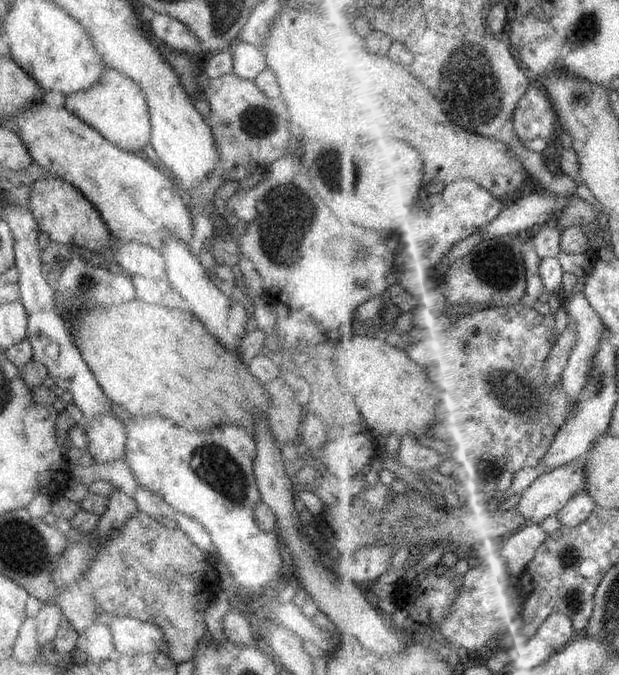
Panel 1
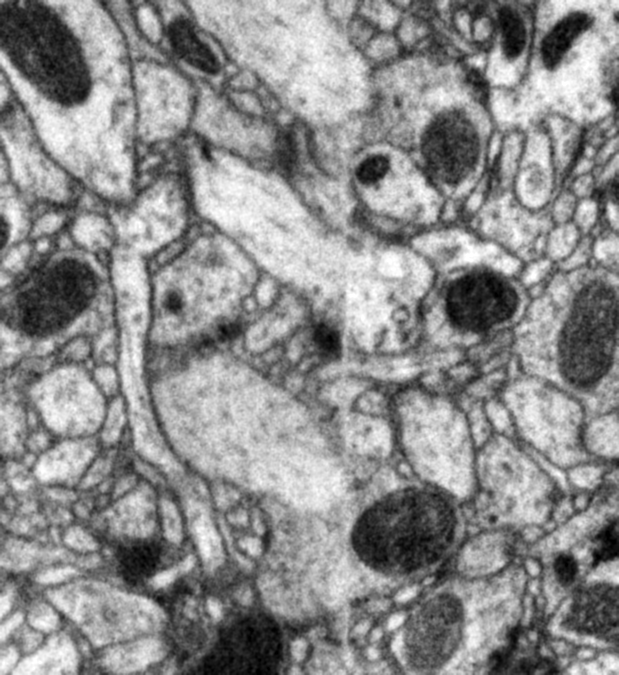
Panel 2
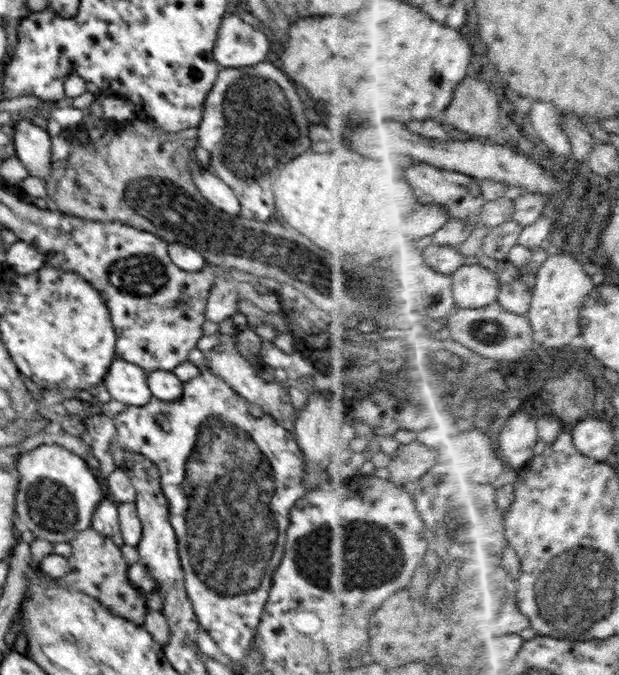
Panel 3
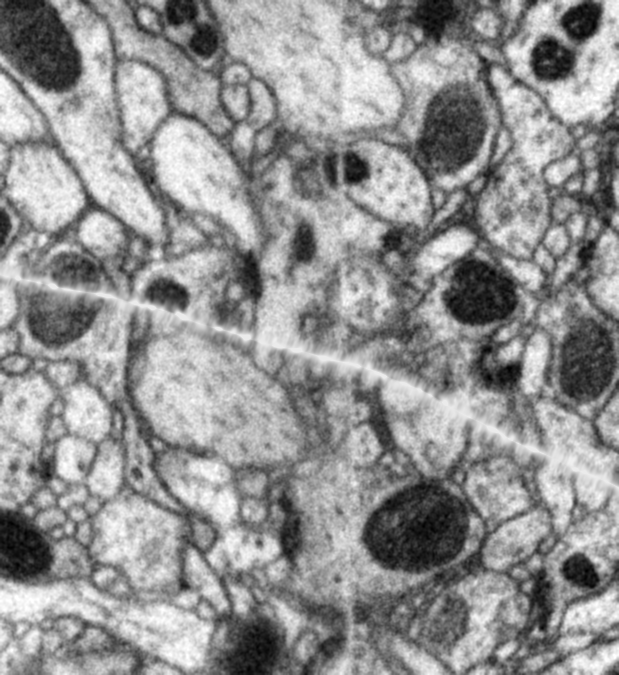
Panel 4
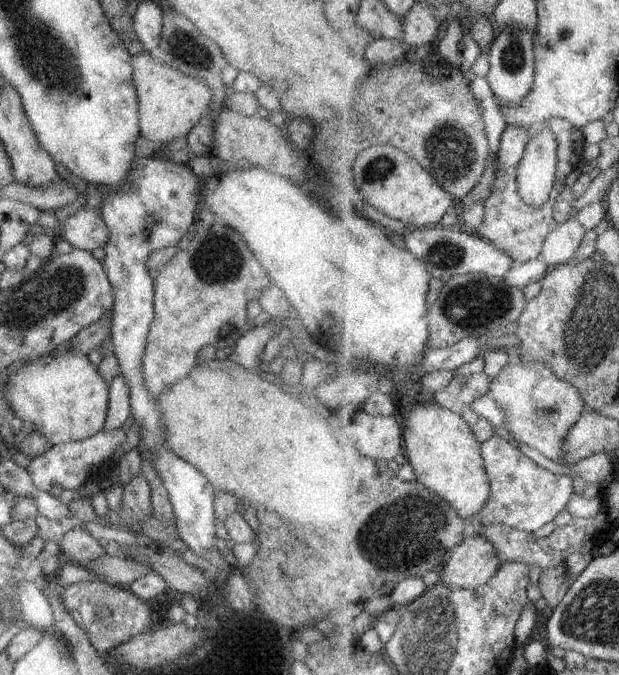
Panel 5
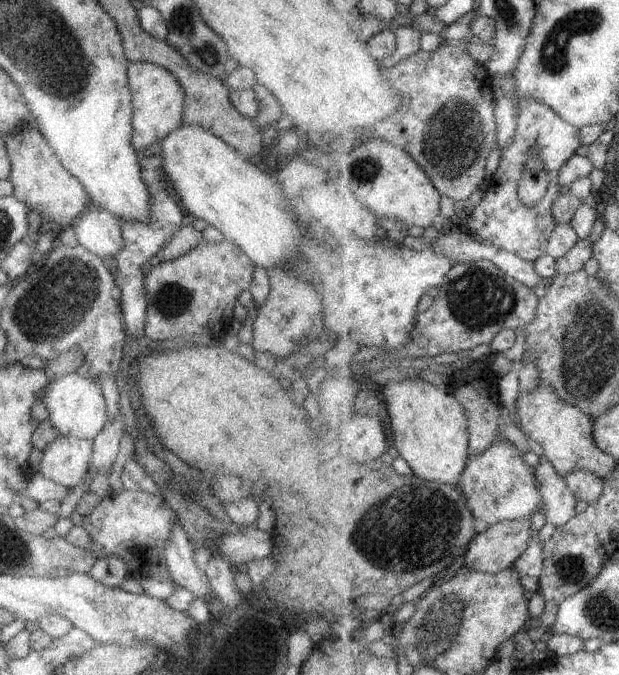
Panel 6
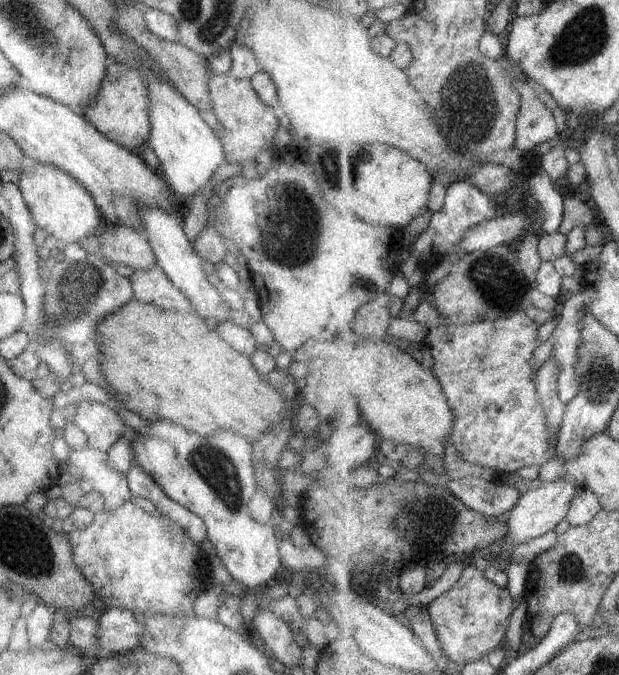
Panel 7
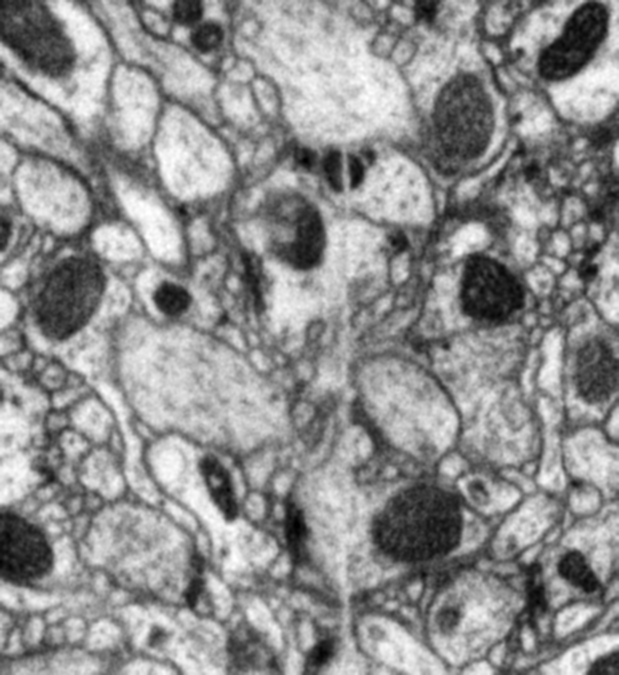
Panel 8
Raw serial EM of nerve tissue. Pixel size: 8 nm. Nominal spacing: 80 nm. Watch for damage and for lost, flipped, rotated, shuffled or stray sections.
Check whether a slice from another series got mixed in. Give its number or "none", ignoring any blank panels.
3

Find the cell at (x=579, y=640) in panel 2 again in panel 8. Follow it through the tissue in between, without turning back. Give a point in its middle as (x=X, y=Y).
(x=574, y=618)

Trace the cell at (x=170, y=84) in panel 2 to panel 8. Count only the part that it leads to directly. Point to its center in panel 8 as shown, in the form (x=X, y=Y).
(x=134, y=99)

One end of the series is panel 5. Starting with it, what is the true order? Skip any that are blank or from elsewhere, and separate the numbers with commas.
5, 2, 6, 4, 8, 7, 1

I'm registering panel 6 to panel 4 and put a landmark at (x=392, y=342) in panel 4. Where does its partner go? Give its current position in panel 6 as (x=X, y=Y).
(x=397, y=344)

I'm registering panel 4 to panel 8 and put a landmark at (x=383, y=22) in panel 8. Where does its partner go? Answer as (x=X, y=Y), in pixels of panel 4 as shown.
(x=378, y=20)

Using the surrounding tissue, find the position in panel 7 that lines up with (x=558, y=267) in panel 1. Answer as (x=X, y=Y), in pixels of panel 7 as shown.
(x=560, y=272)

